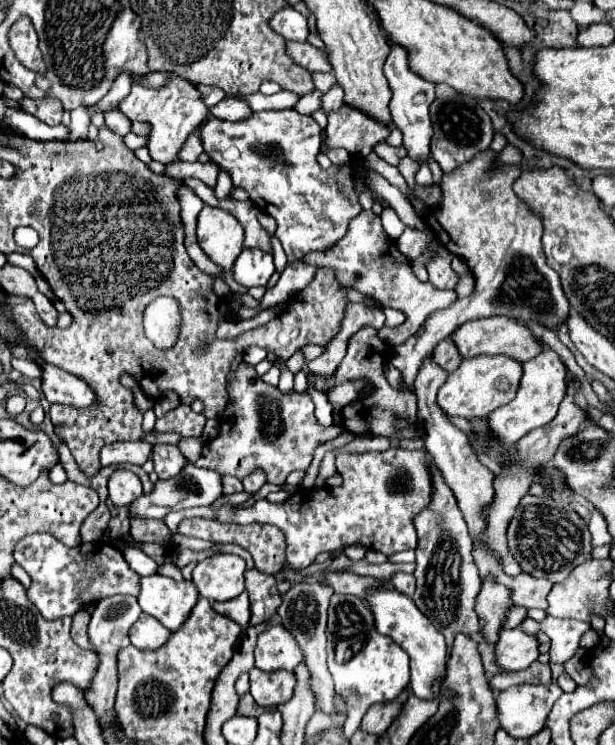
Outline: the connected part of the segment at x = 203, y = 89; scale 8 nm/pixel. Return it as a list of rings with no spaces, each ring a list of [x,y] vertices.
[[[199,84],[196,87],[201,93],[202,101],[204,101],[208,108],[216,105],[216,103],[219,103],[225,97],[225,92],[216,86]]]

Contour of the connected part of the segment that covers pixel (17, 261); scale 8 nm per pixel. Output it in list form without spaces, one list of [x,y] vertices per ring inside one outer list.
[[[10,253],[10,255],[6,255],[6,259],[8,259],[8,263],[26,269],[26,271],[30,271],[32,275],[38,273],[38,269],[36,269],[36,265],[34,265],[34,259],[32,259],[30,255],[24,255],[24,253]]]

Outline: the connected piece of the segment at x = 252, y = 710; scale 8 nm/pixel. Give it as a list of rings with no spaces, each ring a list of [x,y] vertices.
[[[250,693],[240,697],[240,705],[238,705],[238,715],[246,715],[246,717],[260,717],[260,713],[266,711],[260,705],[256,705],[256,701],[252,699]]]

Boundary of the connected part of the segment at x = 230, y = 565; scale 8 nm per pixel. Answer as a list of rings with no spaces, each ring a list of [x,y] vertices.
[[[212,555],[194,567],[194,585],[210,601],[230,601],[244,591],[244,569],[246,563],[238,555]]]

